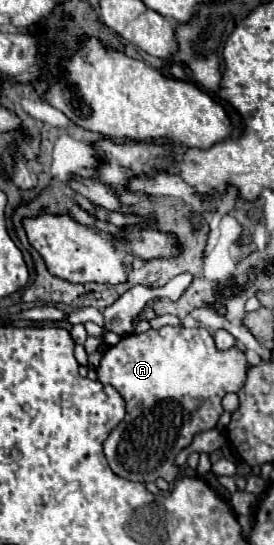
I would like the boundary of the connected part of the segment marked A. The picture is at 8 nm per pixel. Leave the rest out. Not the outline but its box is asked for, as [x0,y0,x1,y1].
[97,326,247,482]

